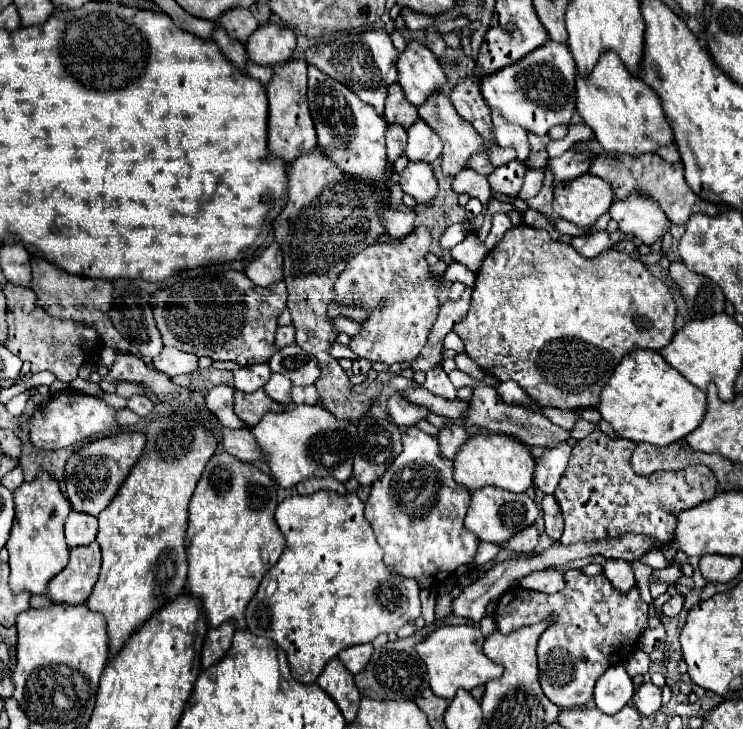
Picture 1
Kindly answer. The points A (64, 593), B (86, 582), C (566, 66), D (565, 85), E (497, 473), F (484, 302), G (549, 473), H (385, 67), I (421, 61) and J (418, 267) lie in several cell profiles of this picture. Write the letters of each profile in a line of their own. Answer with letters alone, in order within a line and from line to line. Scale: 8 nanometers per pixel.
A B
C D
E
F
G
H
I
J

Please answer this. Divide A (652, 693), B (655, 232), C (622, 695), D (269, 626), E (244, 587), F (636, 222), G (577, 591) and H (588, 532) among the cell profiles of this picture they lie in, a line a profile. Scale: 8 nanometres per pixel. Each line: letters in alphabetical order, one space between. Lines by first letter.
A
B F
C
D
E
G
H

